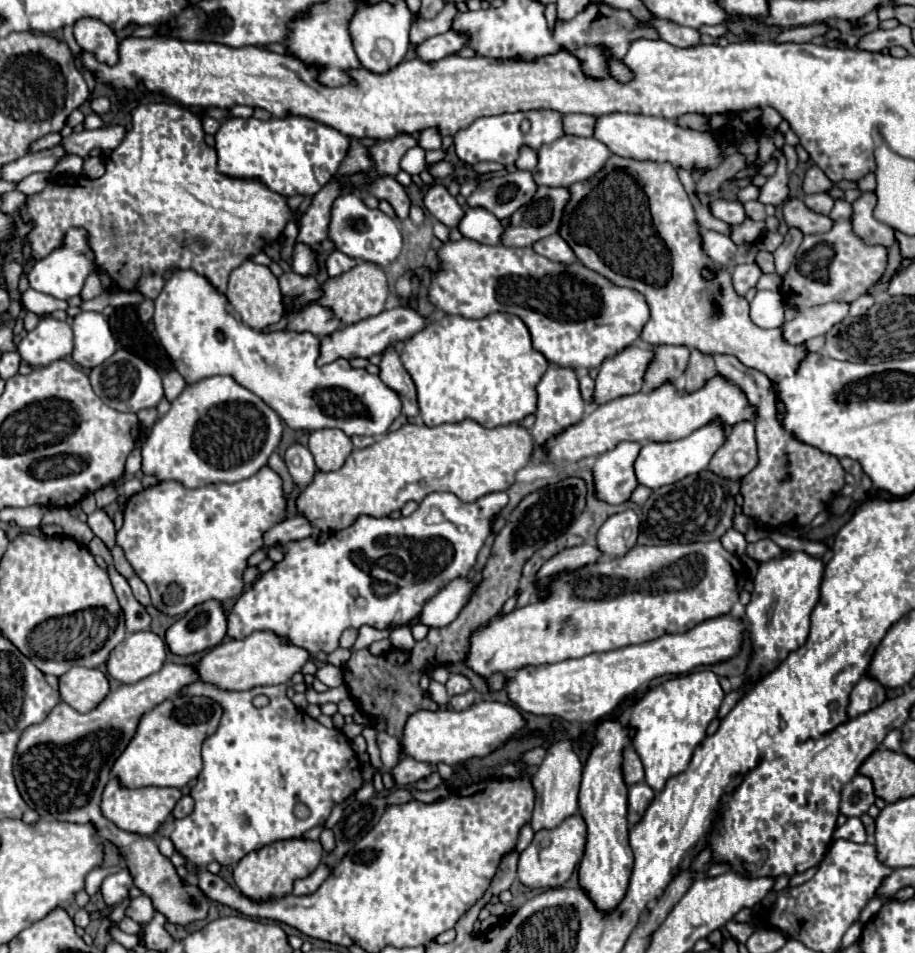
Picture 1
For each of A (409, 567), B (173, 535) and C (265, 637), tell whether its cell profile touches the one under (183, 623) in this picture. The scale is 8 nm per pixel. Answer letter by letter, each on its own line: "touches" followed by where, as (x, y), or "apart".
A: touches (226, 625)
B: touches (199, 603)
C: touches (215, 645)

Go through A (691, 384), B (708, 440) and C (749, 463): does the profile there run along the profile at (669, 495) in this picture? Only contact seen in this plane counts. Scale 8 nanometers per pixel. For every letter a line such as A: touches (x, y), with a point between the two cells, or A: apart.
A: apart
B: touches (679, 479)
C: touches (722, 476)

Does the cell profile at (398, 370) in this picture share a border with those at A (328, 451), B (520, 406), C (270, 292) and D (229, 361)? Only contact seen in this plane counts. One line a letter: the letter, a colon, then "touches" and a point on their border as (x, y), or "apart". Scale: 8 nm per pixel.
A: apart
B: touches (411, 380)
C: apart
D: touches (393, 390)

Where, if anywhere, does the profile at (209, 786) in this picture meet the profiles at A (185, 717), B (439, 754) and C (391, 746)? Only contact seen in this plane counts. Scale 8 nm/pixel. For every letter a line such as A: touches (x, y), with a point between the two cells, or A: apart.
A: touches (213, 731)
B: apart
C: apart

